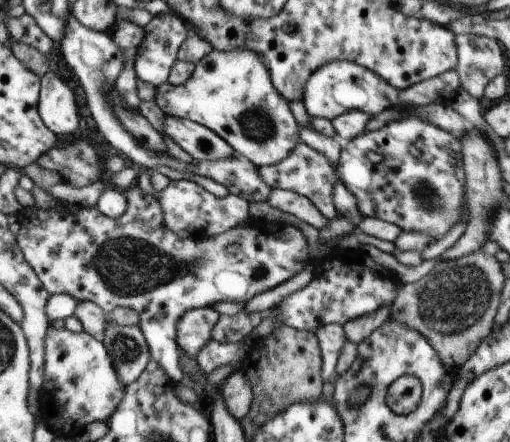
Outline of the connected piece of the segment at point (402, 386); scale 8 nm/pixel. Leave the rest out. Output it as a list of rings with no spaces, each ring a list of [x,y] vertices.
[[[402,375],[387,390],[386,402],[390,411],[396,414],[410,414],[420,404],[423,388],[419,378]]]

